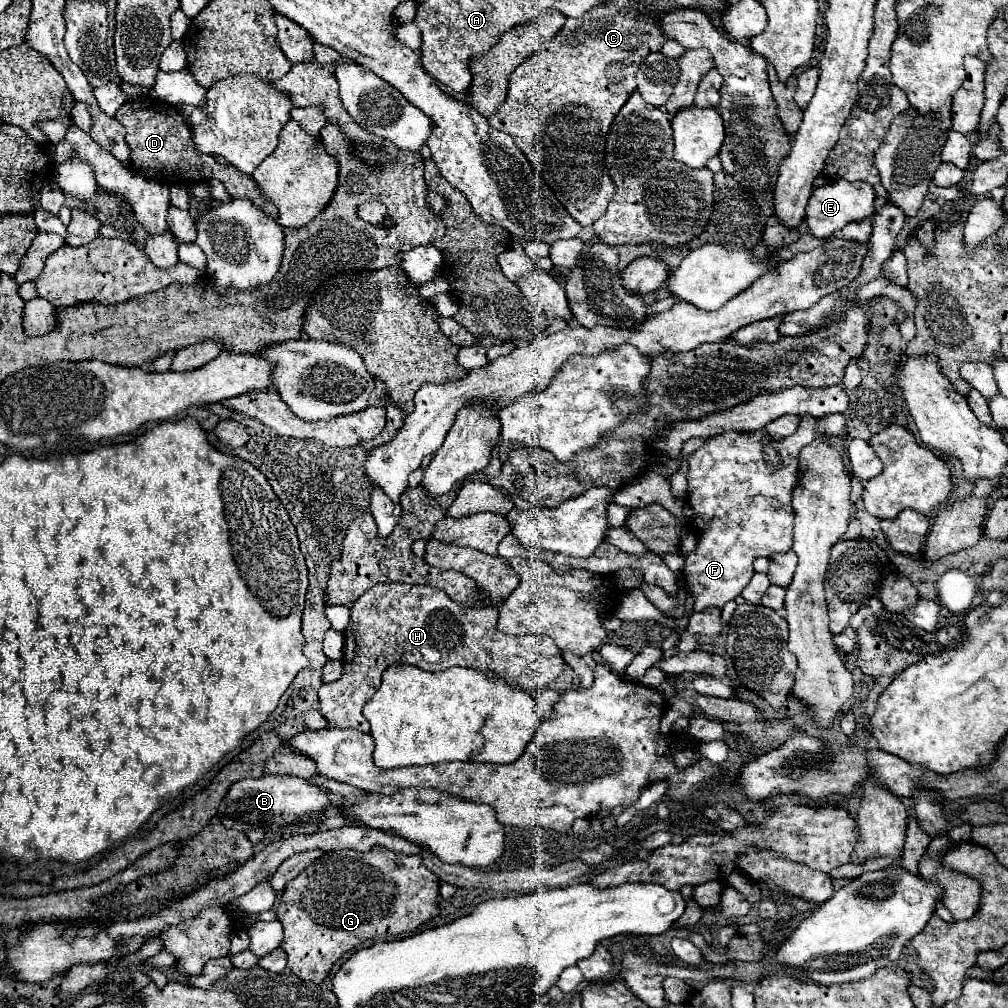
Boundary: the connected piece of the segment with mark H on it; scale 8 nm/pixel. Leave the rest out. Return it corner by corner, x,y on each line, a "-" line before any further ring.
375,585
351,605
351,621
343,631
343,675
319,687
317,701
321,715
333,727
351,727
369,733
369,723
361,709
379,689
383,671
393,663
415,665
423,671
445,671
459,665
485,675
499,675
509,685
527,691
543,691
565,667
561,649
545,635
515,637
497,631
497,613
493,607
467,609
457,605
445,591
429,585

